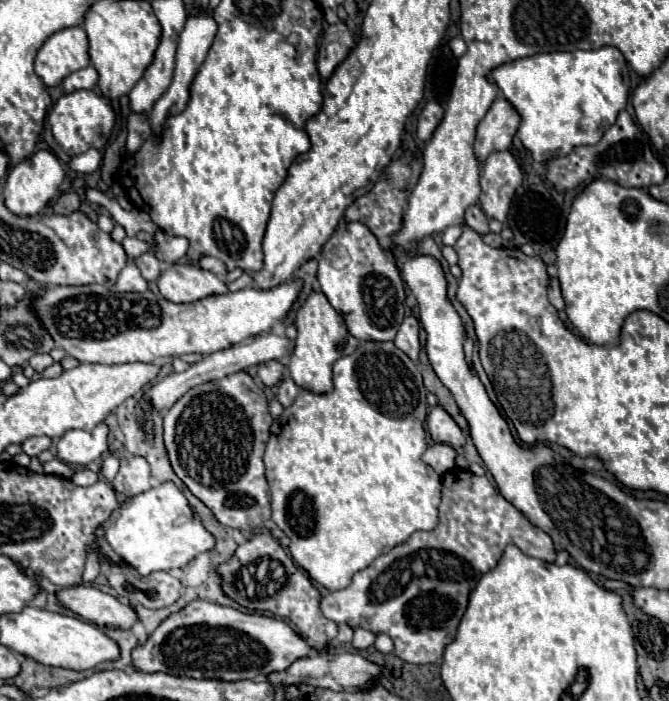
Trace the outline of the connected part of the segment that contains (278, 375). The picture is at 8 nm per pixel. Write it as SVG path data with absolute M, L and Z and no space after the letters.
M269 361L269 363L261 363L259 365L259 377L263 381L263 385L273 387L277 383L281 383L285 379L285 365L281 361Z

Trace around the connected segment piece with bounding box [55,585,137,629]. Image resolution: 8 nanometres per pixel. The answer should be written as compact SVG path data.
M75 585L55 593L59 603L75 615L99 627L129 629L137 623L137 615L129 605L121 605L115 597L95 589L93 585Z

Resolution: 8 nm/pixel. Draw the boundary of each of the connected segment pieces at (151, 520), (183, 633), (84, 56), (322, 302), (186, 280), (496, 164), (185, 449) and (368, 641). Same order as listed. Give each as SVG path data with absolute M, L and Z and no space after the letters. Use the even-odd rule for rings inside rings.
M161 483L145 493L127 497L97 533L103 535L113 551L143 577L153 571L185 567L199 553L215 547L213 535L203 527L199 515L191 509L185 495L173 483Z
M191 601L185 609L167 617L153 635L131 651L133 667L145 673L169 673L193 679L219 681L263 681L273 671L287 669L295 659L315 655L319 649L295 635L293 629L275 617L241 613L209 601Z
M67 27L53 33L35 57L35 73L47 87L57 87L61 81L89 65L89 41L83 27Z
M313 291L305 305L299 309L297 313L297 337L295 337L295 349L293 355L289 357L289 375L295 381L297 387L323 395L329 393L333 389L333 373L331 367L337 359L341 359L343 355L351 355L359 341L349 335L343 317L329 305L329 301L325 299L325 295L321 291Z
M179 263L171 265L167 271L161 273L157 287L159 293L171 303L193 303L209 295L229 291L219 275L203 271L197 265L179 265Z
M499 151L489 155L489 159L483 165L481 175L481 207L487 213L487 217L505 221L509 215L511 199L521 185L523 171L519 163L513 159L509 151Z
M239 371L235 375L197 385L189 393L185 393L163 417L163 441L175 475L197 499L201 499L213 511L219 523L241 529L243 533L249 533L271 517L271 493L265 479L263 453L267 439L271 437L269 429L273 419L269 415L265 393L251 381L255 379L247 371Z
M355 629L353 643L351 643L355 649L369 649L373 643L375 643L375 635L373 635L371 631L365 631L365 629Z

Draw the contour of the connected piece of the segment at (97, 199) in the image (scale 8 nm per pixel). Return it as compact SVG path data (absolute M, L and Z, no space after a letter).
M87 189L87 199L105 207L111 213L111 217L125 229L127 237L135 237L135 233L139 233L139 231L147 231L147 233L157 231L157 225L151 221L151 217L147 213L143 213L139 209L125 211L125 209L121 209L121 205L113 197L107 197L99 189Z

